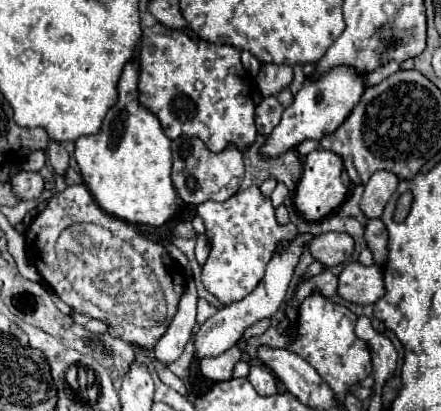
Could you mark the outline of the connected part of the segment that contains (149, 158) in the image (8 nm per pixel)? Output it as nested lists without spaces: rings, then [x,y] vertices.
[[[135,61],[127,63],[117,85],[117,105],[109,109],[101,133],[75,141],[75,159],[85,185],[101,209],[127,223],[157,229],[179,213],[183,201],[171,181],[171,139],[163,133],[157,117],[139,105],[137,77]]]

